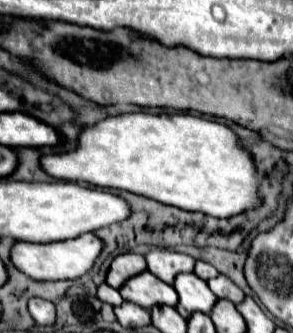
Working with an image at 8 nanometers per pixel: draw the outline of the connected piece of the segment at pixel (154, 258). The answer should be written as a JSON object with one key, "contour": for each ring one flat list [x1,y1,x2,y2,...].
{"contour":[[153,249,145,255,147,267,153,275,157,275,165,283,173,283,175,275,191,273,195,267,195,259,185,253,175,253,167,249]]}

